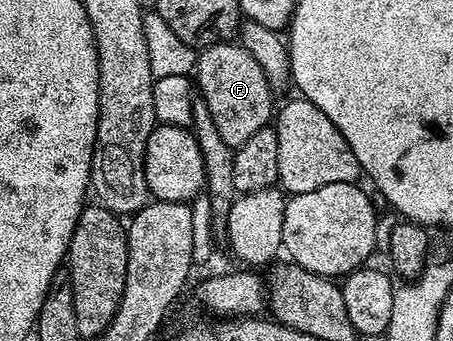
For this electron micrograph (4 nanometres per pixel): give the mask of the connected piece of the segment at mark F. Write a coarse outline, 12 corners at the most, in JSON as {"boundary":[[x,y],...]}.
{"boundary":[[234,41],[202,47],[193,78],[225,144],[272,121],[261,64]]}

